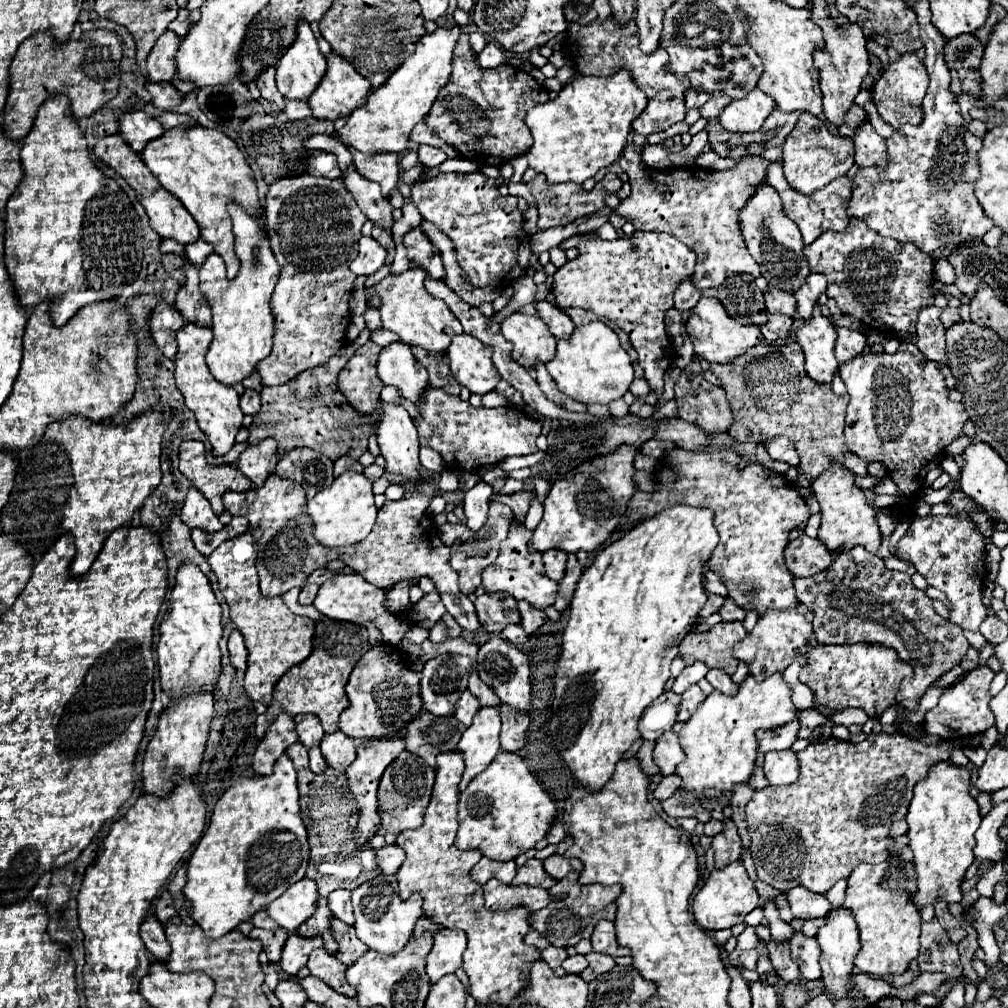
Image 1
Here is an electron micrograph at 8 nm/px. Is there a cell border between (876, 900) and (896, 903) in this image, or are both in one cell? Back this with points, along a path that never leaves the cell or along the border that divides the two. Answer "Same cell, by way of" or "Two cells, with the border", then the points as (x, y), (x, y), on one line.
Same cell, by way of (887, 898)

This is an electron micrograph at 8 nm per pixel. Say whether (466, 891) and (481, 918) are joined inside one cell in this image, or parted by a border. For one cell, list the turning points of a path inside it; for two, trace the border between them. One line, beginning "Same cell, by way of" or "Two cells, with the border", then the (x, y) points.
Same cell, by way of (455, 893), (459, 910)

